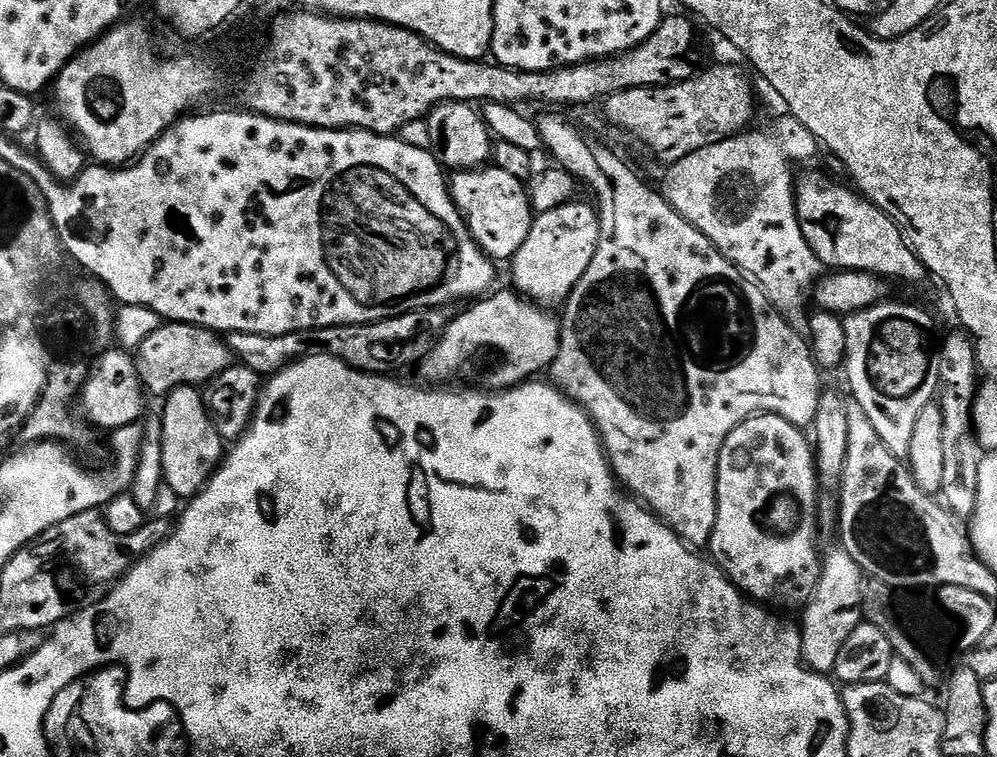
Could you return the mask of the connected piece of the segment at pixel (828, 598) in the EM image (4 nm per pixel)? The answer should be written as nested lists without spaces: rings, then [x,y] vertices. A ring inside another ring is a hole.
[[[836,546],[832,553],[825,555],[820,570],[820,581],[813,590],[812,599],[803,609],[805,633],[812,632],[811,636],[804,636],[803,663],[813,672],[831,673],[835,666],[835,656],[838,648],[854,633],[855,628],[865,619],[863,607],[866,577],[859,566],[850,558],[843,547]]]

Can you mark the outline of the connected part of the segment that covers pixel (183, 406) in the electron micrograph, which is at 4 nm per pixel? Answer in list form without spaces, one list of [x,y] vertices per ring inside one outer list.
[[[187,384],[178,386],[173,392],[163,397],[164,417],[160,420],[160,436],[158,442],[162,446],[162,470],[164,471],[164,484],[176,496],[191,498],[202,491],[207,486],[216,469],[220,467],[220,461],[226,455],[226,441],[218,434],[218,430],[212,424],[212,419],[208,417],[208,412],[204,409],[204,399],[199,387]]]

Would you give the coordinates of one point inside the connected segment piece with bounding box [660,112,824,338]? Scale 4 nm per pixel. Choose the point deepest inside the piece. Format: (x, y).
(740, 192)

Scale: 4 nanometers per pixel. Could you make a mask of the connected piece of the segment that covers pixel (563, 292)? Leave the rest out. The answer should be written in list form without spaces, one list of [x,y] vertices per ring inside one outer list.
[[[573,202],[563,204],[549,212],[541,212],[530,226],[530,234],[521,249],[510,261],[515,291],[521,296],[541,305],[563,305],[578,286],[594,250],[598,250],[600,213],[591,203]]]

